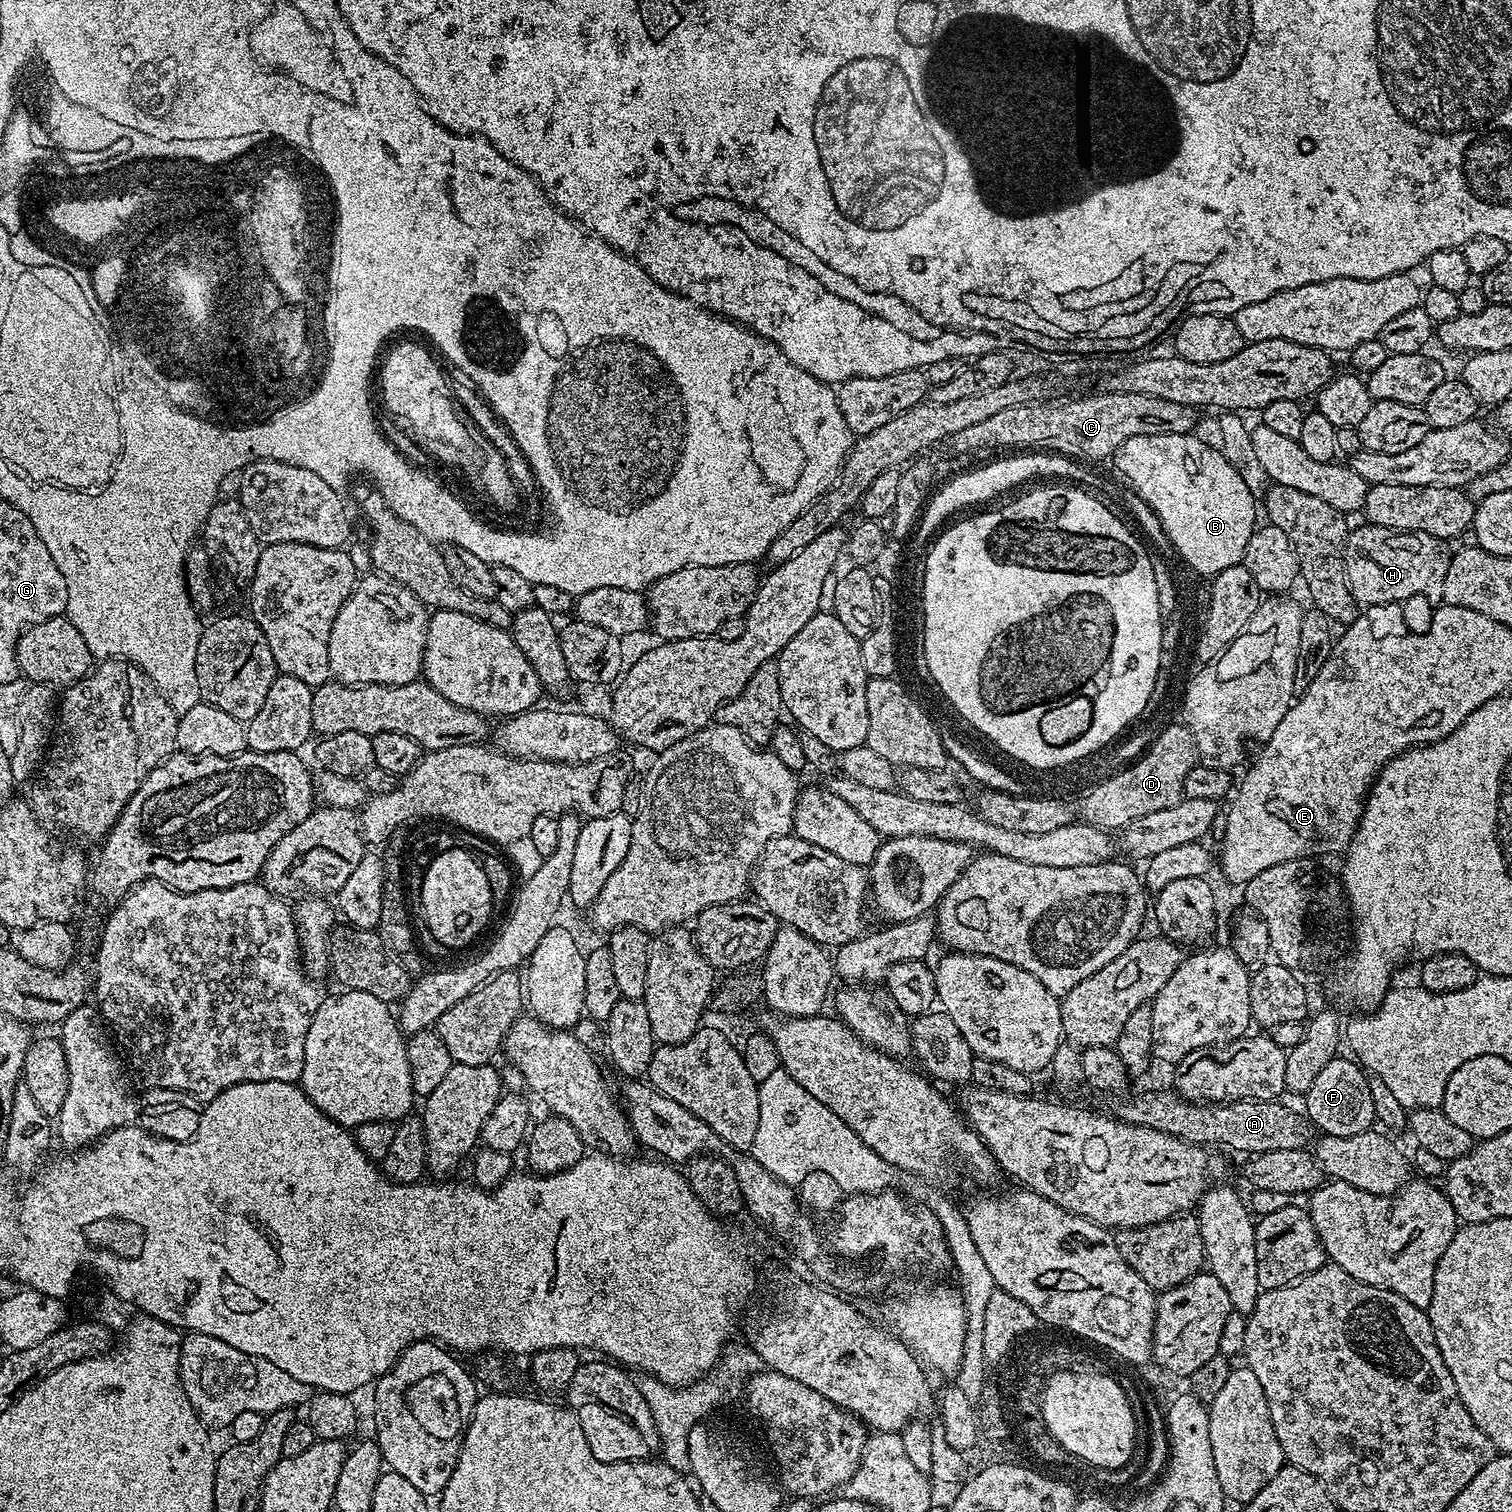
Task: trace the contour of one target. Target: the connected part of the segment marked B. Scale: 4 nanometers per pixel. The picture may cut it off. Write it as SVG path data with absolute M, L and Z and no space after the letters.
M1150 434L1126 438L1126 442L1118 446L1114 463L1119 475L1128 478L1131 486L1138 487L1147 500L1156 504L1158 518L1164 519L1166 532L1172 535L1174 543L1180 544L1181 553L1192 566L1204 568L1209 573L1212 568L1226 570L1243 561L1246 542L1250 542L1258 524L1258 500L1250 494L1246 482L1242 482L1242 474L1226 462L1219 447L1212 445L1211 448L1196 434Z

